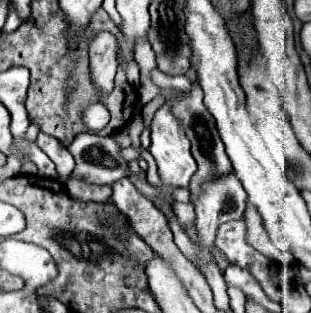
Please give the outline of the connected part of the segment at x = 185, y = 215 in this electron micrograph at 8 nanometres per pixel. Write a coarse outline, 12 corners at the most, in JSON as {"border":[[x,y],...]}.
{"border":[[175,203],[175,215],[183,229],[195,227],[191,203]]}

